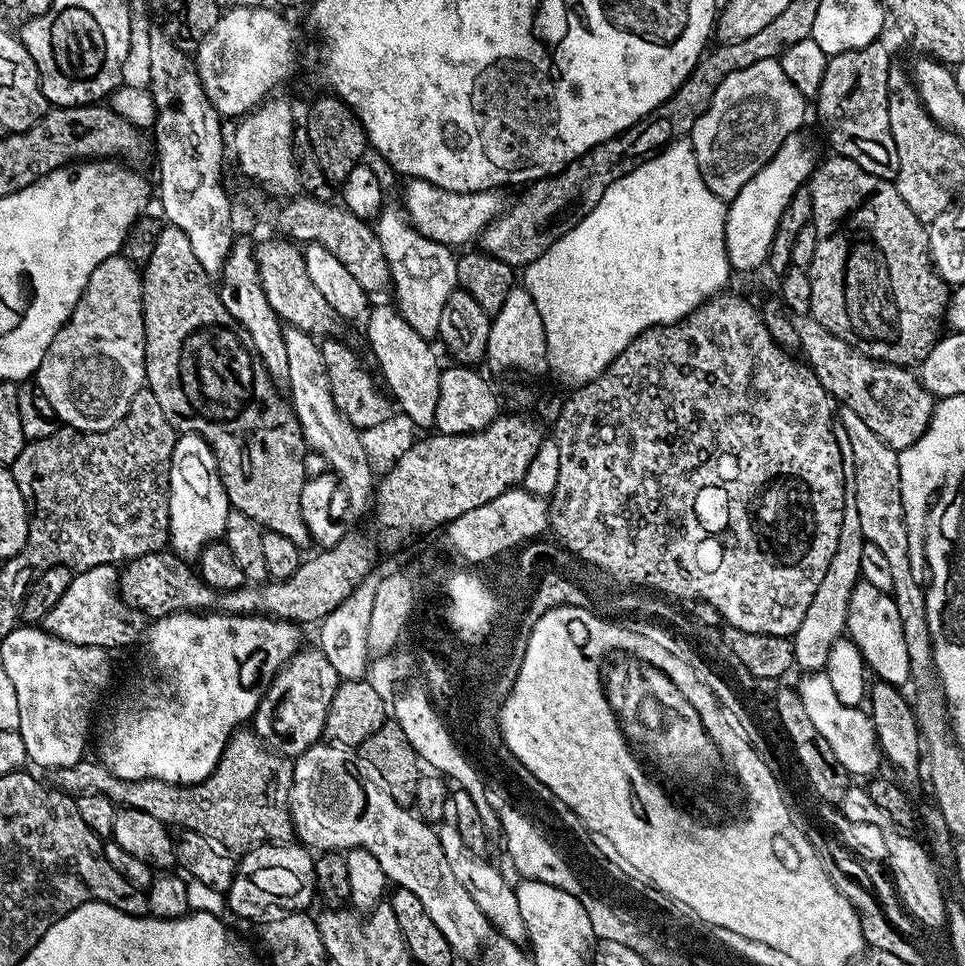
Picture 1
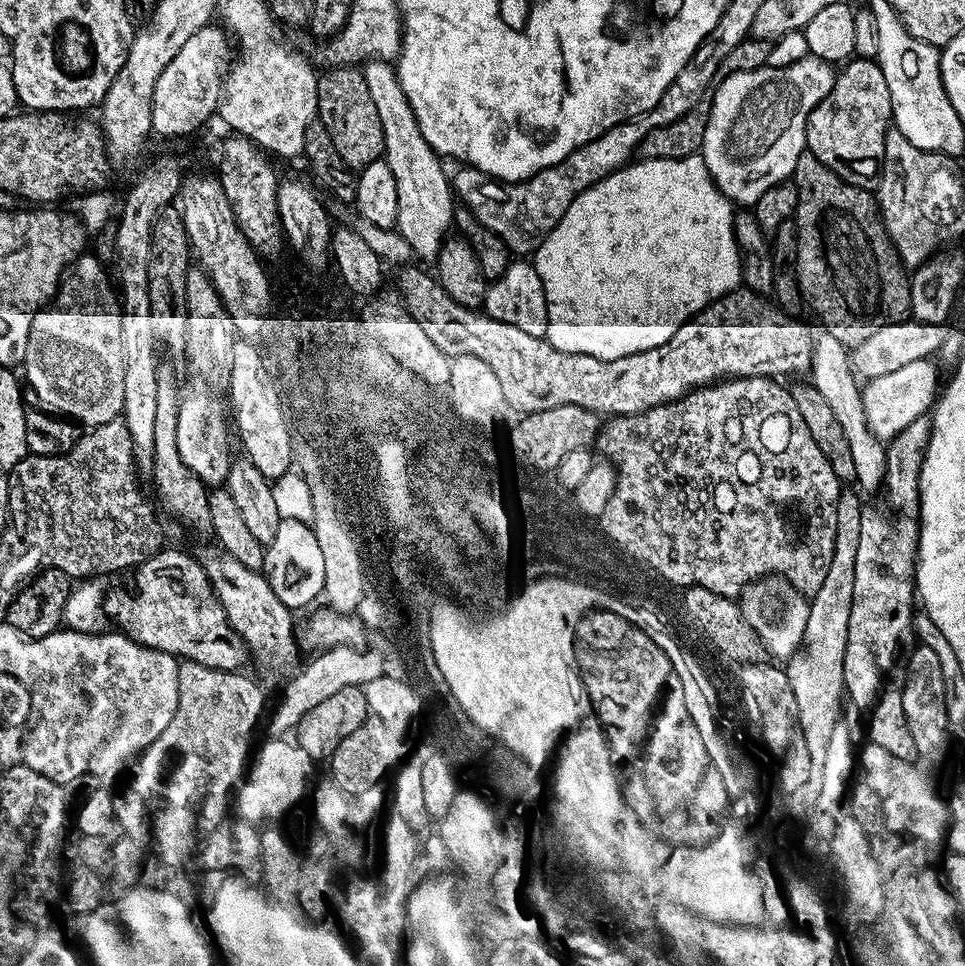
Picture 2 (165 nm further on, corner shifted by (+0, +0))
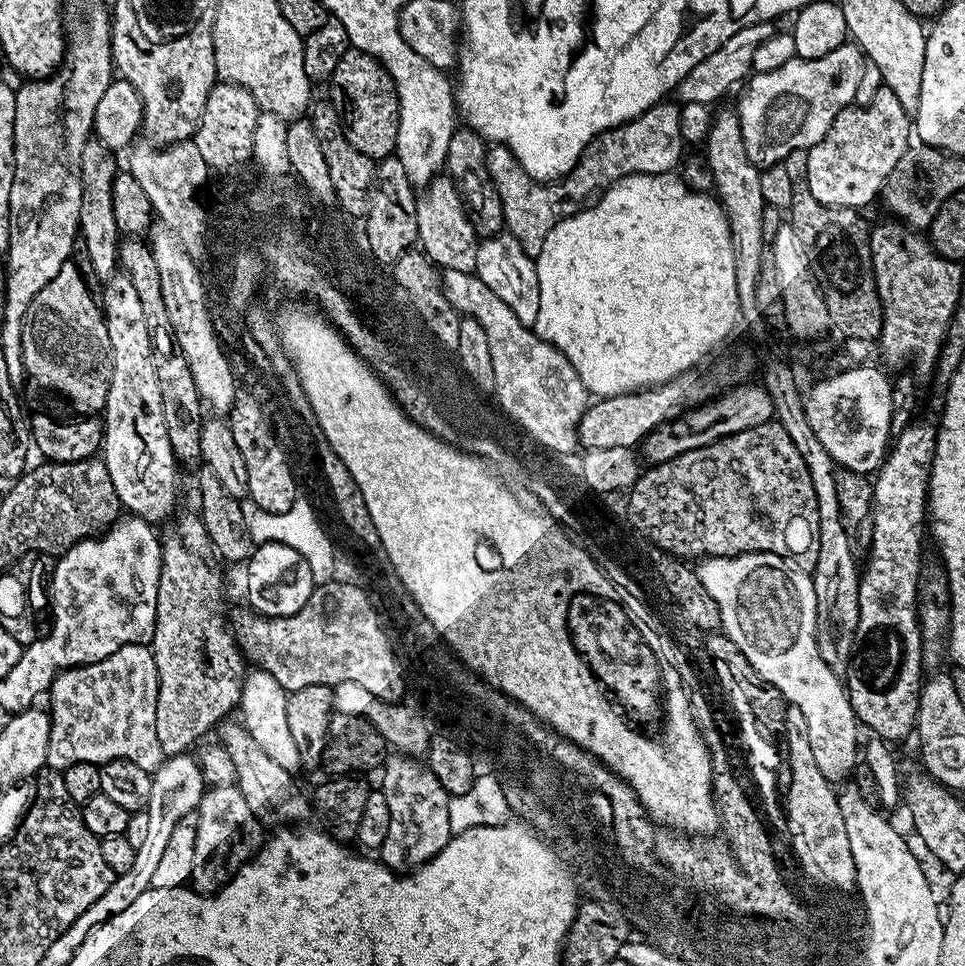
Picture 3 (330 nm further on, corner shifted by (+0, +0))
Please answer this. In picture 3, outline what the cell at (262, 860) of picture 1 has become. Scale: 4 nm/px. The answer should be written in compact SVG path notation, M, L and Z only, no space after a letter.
M236 786L209 787L194 813L194 823L196 841L190 887L201 894L215 894L260 851L262 825L258 818L254 818L254 810L250 810L246 798L242 798Z

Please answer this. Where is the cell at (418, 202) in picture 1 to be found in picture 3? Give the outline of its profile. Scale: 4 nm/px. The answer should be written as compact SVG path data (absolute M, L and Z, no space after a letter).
M661 102L654 105L648 112L643 112L638 118L634 118L628 124L619 124L617 128L606 130L600 136L596 136L588 144L588 151L580 157L578 163L559 180L545 182L535 180L514 158L514 154L504 144L492 144L486 154L486 170L498 190L498 198L502 198L502 210L507 231L526 250L526 254L533 258L540 255L542 242L546 242L546 234L558 226L566 218L578 214L582 209L596 203L603 196L604 191L614 186L622 178L637 176L638 174L662 174L672 172L675 164L679 162L680 155L684 152L684 128L680 125L681 109L675 103Z

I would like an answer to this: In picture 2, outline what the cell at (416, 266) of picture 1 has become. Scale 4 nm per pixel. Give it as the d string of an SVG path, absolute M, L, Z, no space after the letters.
M372 58L363 65L362 71L366 78L366 86L370 86L370 98L374 98L378 118L382 118L386 159L398 186L398 214L395 230L410 244L413 257L421 256L428 262L435 261L454 224L454 193L449 173L447 171L444 173L444 168L440 165L443 164L441 157L436 155L434 149L426 142L426 138L422 138L422 130L418 130L414 110L410 110L410 102L406 102L406 94L402 94L402 86L396 77L395 67L387 59Z

